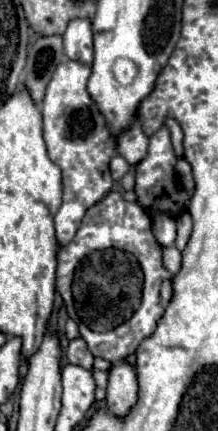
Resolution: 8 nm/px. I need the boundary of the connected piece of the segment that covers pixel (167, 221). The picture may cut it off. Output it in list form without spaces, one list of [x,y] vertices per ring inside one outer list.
[[[155,214],[153,216],[153,234],[157,238],[157,242],[167,248],[175,242],[175,218],[169,214]]]

